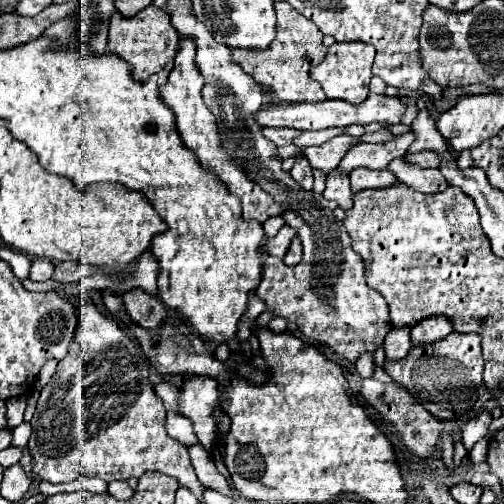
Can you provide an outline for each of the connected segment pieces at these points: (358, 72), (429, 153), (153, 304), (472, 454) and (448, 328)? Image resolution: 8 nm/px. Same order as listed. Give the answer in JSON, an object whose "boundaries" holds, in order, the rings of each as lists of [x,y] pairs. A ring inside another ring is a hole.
{"boundaries":[[[[336,42],[328,48],[326,58],[310,70],[310,78],[320,82],[328,98],[340,98],[352,104],[360,104],[368,96],[368,84],[372,78],[374,46],[364,42]]],[[[424,150],[424,152],[418,152],[418,154],[404,156],[404,160],[412,162],[412,164],[418,164],[422,168],[440,168],[440,164],[442,164],[440,158],[442,158],[442,154],[434,152],[434,150]]],[[[132,288],[122,294],[122,300],[124,300],[124,306],[126,306],[130,318],[144,328],[156,330],[166,316],[164,304],[156,296],[146,294],[144,290],[140,292],[138,288]]],[[[483,438],[479,440],[468,453],[468,458],[473,464],[484,462],[487,459],[489,442]]],[[[428,316],[422,320],[422,324],[416,324],[412,328],[412,344],[422,344],[422,342],[436,342],[448,336],[454,330],[454,324],[450,324],[450,318],[446,316]]]]}

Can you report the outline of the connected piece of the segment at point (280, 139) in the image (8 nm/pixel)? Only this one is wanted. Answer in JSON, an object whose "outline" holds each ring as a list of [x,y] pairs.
{"outline":[[[264,128],[264,136],[272,140],[276,146],[292,144],[300,134],[302,130],[296,130],[296,128]]]}

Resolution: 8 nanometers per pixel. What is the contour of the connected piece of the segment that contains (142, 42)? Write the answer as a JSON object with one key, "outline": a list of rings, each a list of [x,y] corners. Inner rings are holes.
{"outline":[[[148,6],[132,18],[124,18],[120,12],[110,16],[108,26],[108,50],[124,58],[132,66],[132,76],[138,82],[146,82],[148,76],[158,74],[158,84],[164,84],[170,68],[174,66],[174,52],[178,50],[178,32],[170,24],[170,14],[164,8]]]}

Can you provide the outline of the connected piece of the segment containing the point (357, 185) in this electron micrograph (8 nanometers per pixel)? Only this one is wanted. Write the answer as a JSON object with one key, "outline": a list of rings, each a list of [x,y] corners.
{"outline":[[[356,168],[350,172],[352,192],[366,190],[366,188],[386,188],[396,184],[396,178],[388,170],[370,170],[370,168]]]}

